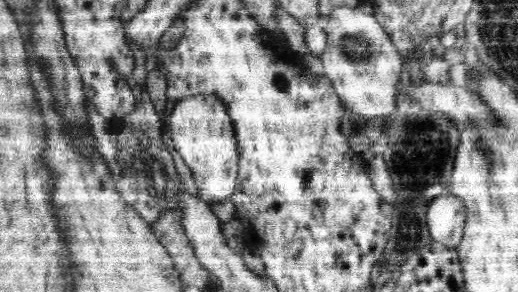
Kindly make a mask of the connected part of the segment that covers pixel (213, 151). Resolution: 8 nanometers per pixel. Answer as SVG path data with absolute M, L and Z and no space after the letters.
M198 93L192 97L184 97L176 103L169 115L168 130L175 151L178 151L192 171L200 200L210 205L210 200L224 201L236 192L238 153L235 126L231 122L227 106L215 94Z

